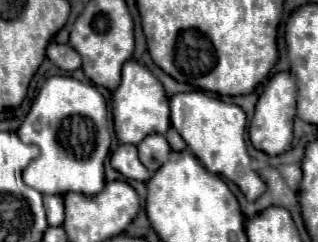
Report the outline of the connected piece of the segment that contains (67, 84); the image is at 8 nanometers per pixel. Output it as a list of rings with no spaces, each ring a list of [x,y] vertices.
[[[52,76],[40,88],[32,108],[18,128],[24,144],[36,144],[40,156],[24,170],[24,182],[42,194],[98,194],[104,188],[104,160],[110,152],[106,102],[102,94],[72,76]]]

